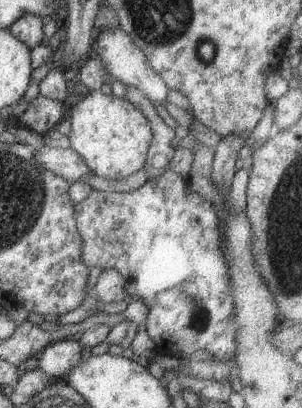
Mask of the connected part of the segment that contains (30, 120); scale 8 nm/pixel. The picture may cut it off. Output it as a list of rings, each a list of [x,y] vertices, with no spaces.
[[[37,95],[27,103],[27,107],[17,119],[23,127],[37,134],[45,135],[50,128],[54,128],[58,121],[68,116],[68,107],[55,99],[45,98]]]

